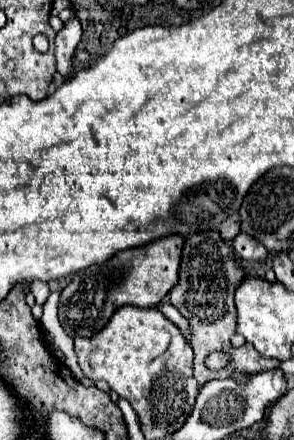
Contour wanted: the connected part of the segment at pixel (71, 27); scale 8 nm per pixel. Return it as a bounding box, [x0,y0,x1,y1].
[56,16,82,78]

